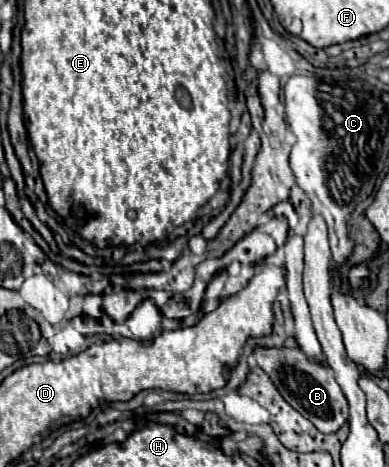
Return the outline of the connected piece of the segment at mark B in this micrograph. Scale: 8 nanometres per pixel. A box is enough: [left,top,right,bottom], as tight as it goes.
[254,349,348,433]

